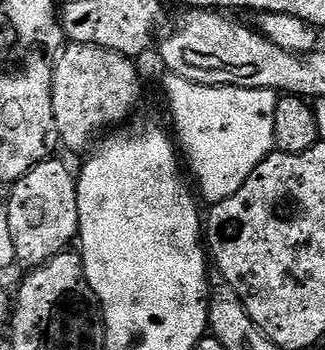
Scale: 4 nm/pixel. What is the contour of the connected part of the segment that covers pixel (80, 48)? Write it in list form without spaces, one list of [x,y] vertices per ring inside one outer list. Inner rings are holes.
[[[68,43],[60,54],[51,66],[55,129],[63,148],[76,153],[88,144],[91,146],[105,131],[123,126],[120,124],[135,111],[140,101],[140,73],[132,66],[135,65],[133,58],[97,45]]]

